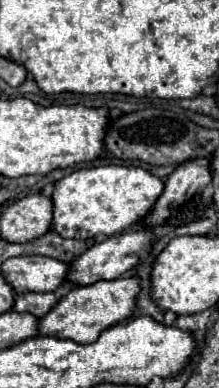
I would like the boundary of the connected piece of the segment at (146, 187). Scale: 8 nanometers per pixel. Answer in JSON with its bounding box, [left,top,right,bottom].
[52,165,164,239]

